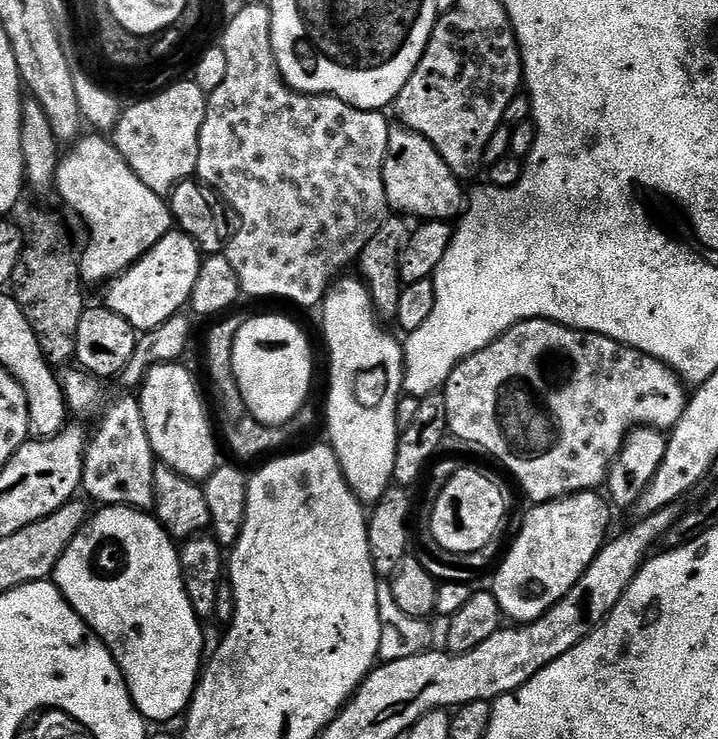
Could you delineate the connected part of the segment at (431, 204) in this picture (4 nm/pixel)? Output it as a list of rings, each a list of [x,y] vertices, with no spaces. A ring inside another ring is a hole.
[[[403,126],[393,127],[389,131],[388,145],[384,155],[384,185],[386,186],[388,207],[393,213],[404,218],[413,216],[416,222],[455,221],[466,207],[466,191],[464,192],[464,188],[460,184],[463,184],[461,177],[455,176],[450,170],[450,166],[446,166],[446,162],[442,162],[442,154],[438,154],[438,150],[434,150],[434,146],[430,146],[430,142],[426,142],[426,138],[422,138],[422,134],[411,132],[409,128]]]

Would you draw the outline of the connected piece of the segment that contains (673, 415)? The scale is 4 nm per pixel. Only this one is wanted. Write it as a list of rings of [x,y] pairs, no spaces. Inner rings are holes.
[[[524,320],[516,324],[506,334],[502,334],[490,346],[486,346],[478,354],[466,358],[450,374],[444,383],[442,394],[446,398],[446,414],[448,430],[454,437],[465,440],[468,444],[477,444],[484,452],[489,452],[500,464],[505,464],[512,471],[512,476],[524,487],[526,495],[532,499],[533,505],[550,504],[554,500],[563,500],[565,496],[573,496],[576,492],[590,492],[599,489],[608,479],[608,472],[618,454],[624,448],[624,440],[633,428],[654,428],[670,430],[682,418],[684,408],[688,405],[689,393],[684,392],[685,385],[679,376],[660,360],[647,356],[637,348],[620,344],[616,340],[606,338],[593,332],[579,332],[576,328],[568,328],[564,324],[555,324],[553,320]]]

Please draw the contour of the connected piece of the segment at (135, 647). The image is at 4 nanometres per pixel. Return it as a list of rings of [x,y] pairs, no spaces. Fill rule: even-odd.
[[[104,506],[99,511],[97,516],[95,513],[80,529],[74,542],[66,546],[62,558],[58,558],[54,573],[56,589],[64,595],[69,606],[87,622],[90,631],[110,650],[114,662],[124,676],[130,698],[136,709],[144,715],[145,721],[183,717],[192,702],[196,682],[200,679],[203,644],[202,621],[194,606],[190,606],[190,598],[182,582],[177,545],[155,515],[147,511],[123,506]],[[107,540],[120,544],[124,551],[124,569],[109,580],[100,580],[99,574],[92,569],[92,563],[96,560],[96,551],[100,544]]]

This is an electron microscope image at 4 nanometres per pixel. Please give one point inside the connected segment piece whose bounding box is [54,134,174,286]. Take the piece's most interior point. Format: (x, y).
(124, 219)

